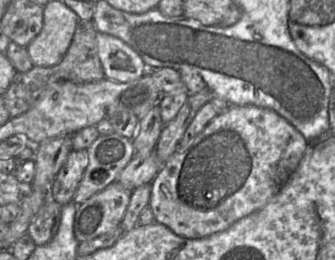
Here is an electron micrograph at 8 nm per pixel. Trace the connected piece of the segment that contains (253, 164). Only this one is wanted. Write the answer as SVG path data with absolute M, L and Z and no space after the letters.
M255 105L235 106L223 114L217 114L198 134L193 142L184 151L175 151L164 163L161 170L151 182L151 195L148 206L152 209L155 222L169 228L174 234L187 239L200 239L229 228L236 221L258 211L264 207L287 183L291 175L301 162L308 141L286 119L271 109Z

